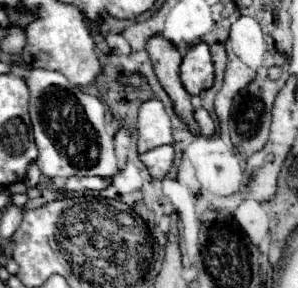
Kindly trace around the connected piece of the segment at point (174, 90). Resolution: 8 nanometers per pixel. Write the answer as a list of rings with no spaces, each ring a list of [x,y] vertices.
[[[161,35],[151,37],[147,49],[149,49],[149,57],[153,61],[155,75],[161,83],[161,87],[165,89],[165,93],[171,97],[175,113],[183,119],[187,131],[191,131],[193,135],[199,135],[199,127],[193,117],[195,107],[191,105],[191,95],[185,91],[185,87],[179,79],[181,53],[169,41],[165,41]]]

